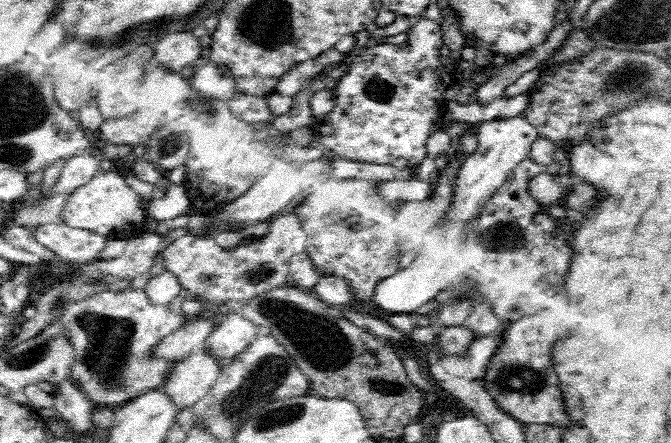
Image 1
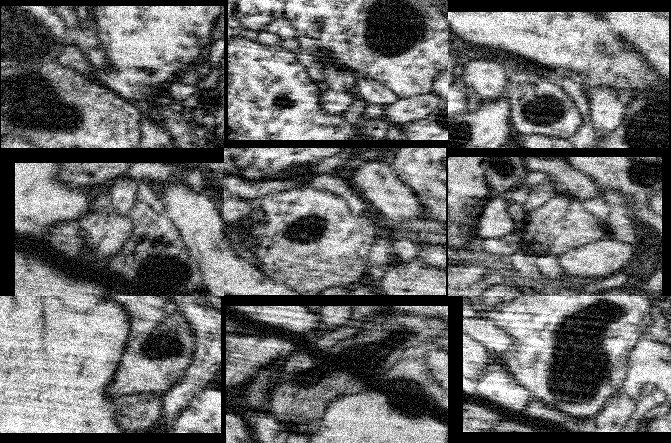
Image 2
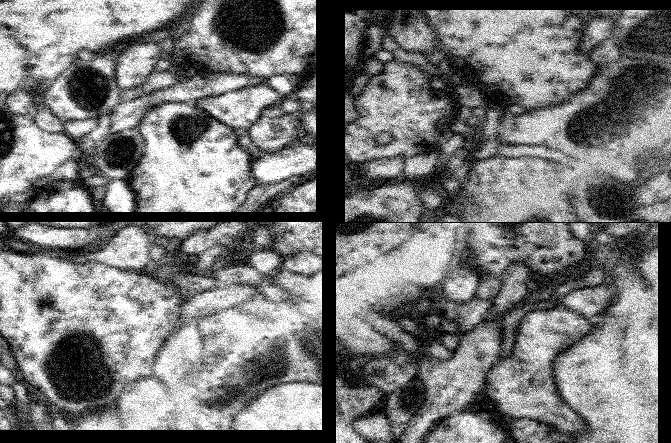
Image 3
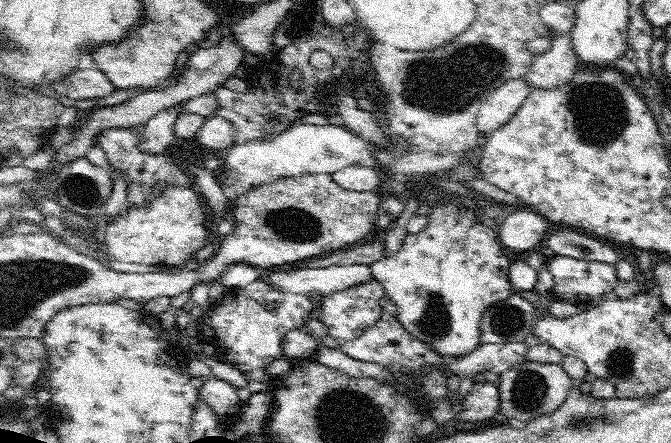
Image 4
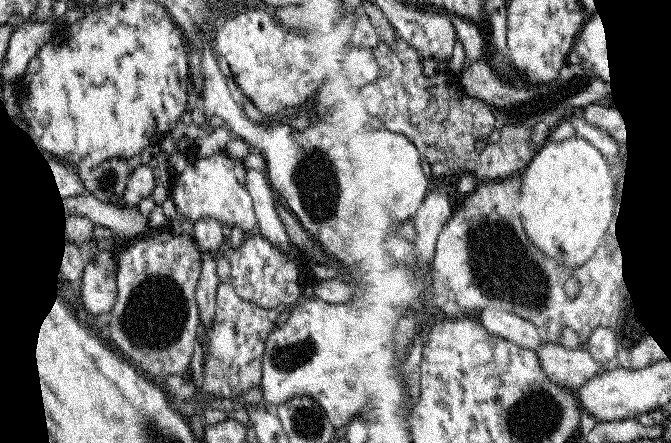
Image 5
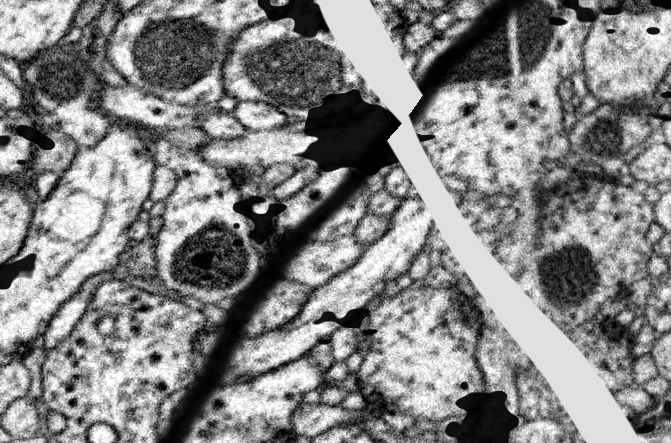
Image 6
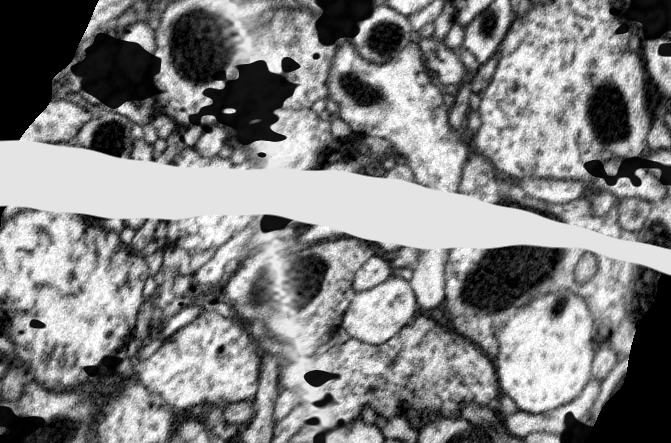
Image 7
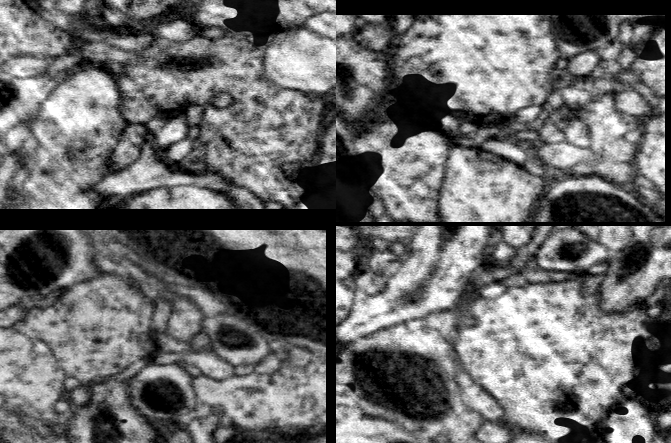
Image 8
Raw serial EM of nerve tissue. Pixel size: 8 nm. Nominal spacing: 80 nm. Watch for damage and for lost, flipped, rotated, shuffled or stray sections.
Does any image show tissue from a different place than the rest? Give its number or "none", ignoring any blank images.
6

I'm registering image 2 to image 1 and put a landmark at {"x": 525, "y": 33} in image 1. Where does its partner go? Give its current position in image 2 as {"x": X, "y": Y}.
{"x": 133, "y": 52}

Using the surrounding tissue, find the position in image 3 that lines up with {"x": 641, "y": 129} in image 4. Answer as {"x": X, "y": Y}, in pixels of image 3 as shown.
{"x": 34, "y": 367}

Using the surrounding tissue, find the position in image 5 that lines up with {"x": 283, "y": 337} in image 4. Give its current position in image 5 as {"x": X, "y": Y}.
{"x": 211, "y": 222}

